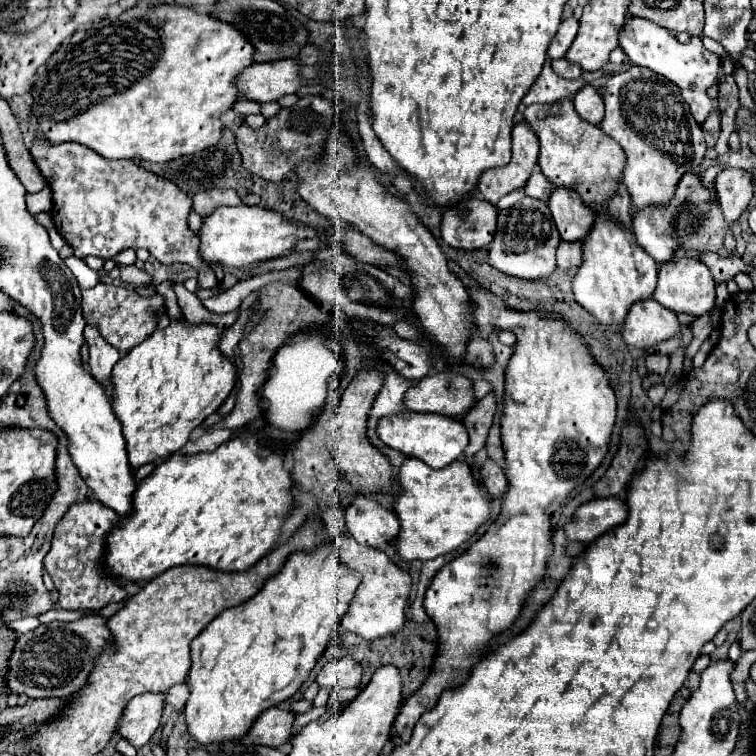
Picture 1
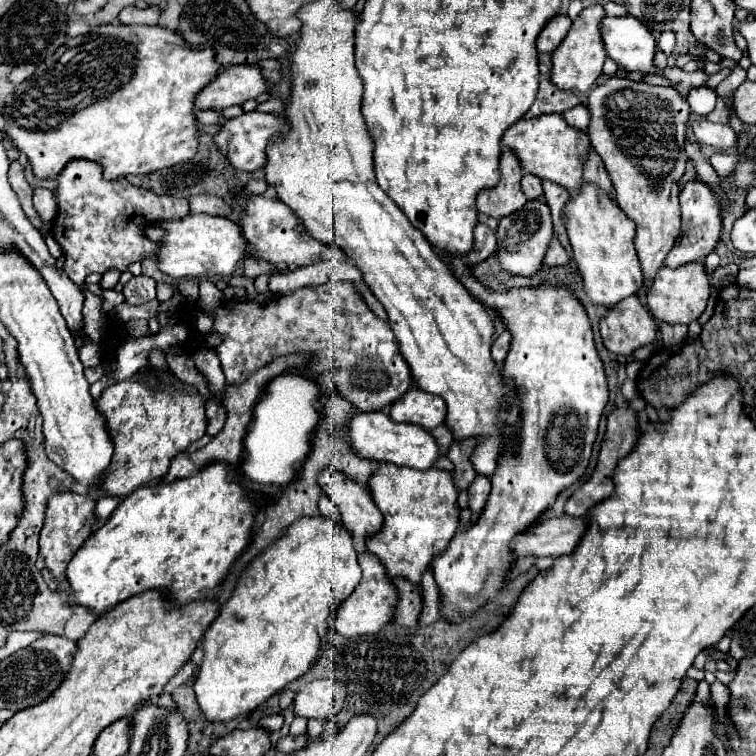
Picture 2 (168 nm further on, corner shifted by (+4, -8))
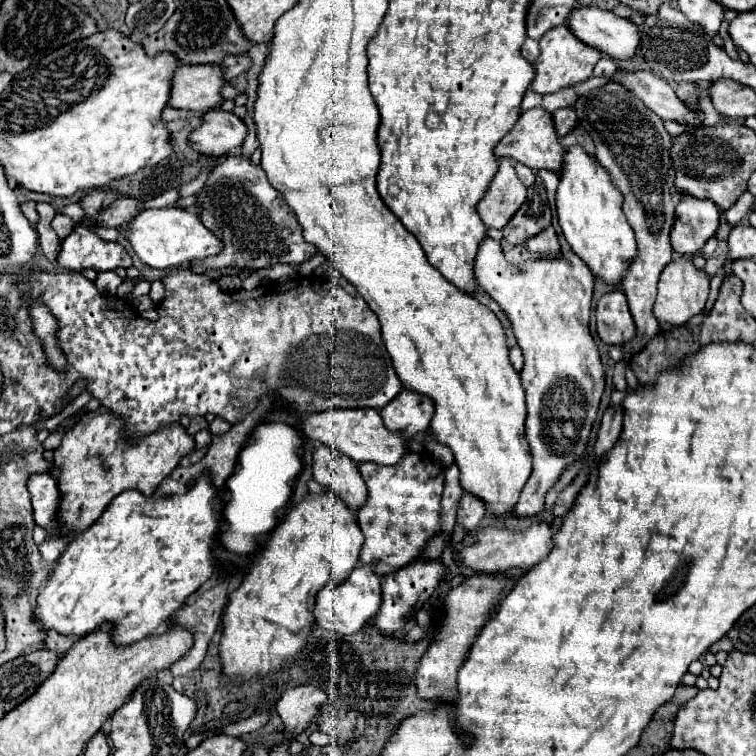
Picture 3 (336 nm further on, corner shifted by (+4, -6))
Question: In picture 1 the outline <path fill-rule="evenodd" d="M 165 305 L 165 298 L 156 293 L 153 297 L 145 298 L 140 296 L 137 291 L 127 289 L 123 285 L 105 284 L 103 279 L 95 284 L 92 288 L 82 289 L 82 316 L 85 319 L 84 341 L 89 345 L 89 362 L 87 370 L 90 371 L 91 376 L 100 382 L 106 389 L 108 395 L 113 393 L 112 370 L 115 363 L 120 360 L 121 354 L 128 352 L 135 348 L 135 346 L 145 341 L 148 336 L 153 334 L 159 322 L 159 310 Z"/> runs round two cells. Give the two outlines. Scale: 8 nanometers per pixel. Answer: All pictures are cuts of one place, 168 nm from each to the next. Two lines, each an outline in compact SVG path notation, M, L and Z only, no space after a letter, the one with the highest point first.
M103 279L95 284L92 288L82 289L82 316L85 319L86 325L91 325L96 328L98 334L103 337L105 343L114 346L118 352L124 354L135 348L135 346L145 341L148 336L153 334L159 322L159 310L165 305L165 298L156 293L153 297L145 298L140 296L137 291L127 289L123 285L105 284Z
M85 326L85 340L89 345L90 354L87 370L97 382L105 387L106 393L111 396L113 393L112 370L115 363L120 360L121 353L114 346L105 343L94 326Z

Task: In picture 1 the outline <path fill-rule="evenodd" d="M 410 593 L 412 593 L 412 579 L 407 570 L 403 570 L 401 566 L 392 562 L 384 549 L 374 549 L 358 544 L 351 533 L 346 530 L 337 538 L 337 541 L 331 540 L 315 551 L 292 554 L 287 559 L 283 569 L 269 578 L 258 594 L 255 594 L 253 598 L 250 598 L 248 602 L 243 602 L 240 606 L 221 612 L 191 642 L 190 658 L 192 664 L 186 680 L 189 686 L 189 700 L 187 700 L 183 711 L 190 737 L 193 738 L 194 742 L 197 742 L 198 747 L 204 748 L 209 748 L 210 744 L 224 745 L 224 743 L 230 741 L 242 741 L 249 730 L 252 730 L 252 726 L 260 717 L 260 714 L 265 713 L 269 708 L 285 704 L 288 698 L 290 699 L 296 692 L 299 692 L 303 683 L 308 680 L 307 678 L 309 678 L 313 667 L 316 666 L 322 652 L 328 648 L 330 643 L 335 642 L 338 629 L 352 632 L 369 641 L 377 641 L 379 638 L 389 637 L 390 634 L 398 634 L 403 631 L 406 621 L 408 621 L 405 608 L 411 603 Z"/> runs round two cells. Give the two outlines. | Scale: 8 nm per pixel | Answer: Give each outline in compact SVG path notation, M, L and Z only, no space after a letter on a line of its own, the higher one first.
M349 531L342 532L342 535L337 538L337 545L343 565L350 572L361 576L351 603L340 619L340 629L357 634L369 641L377 641L379 638L403 631L408 621L405 608L411 603L412 579L409 572L392 562L384 549L374 549L358 544Z
M335 540L312 552L296 552L287 559L279 573L265 582L258 594L240 606L221 612L193 639L190 644L192 664L186 680L189 700L183 713L188 733L198 747L242 741L260 714L285 704L288 698L299 692L322 652L335 642L340 619L360 580L360 574L350 572L343 565Z

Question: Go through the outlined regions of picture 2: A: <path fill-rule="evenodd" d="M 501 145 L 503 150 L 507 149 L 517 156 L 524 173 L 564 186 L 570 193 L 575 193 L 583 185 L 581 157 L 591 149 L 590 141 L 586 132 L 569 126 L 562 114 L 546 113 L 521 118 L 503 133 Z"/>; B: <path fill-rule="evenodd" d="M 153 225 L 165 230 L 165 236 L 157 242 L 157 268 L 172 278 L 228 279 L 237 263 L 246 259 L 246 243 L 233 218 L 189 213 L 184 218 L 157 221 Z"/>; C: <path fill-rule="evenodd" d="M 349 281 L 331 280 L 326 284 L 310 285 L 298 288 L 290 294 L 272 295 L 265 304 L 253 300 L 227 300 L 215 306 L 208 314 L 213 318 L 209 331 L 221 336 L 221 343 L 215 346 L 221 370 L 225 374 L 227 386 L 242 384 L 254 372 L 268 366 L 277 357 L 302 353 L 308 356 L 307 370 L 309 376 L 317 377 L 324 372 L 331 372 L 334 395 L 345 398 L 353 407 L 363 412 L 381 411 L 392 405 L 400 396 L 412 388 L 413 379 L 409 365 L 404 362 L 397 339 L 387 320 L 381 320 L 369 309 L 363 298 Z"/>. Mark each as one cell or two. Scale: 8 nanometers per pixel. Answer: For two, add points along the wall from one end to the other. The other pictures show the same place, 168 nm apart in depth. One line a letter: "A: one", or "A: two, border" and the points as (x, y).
A: one
B: one
C: one

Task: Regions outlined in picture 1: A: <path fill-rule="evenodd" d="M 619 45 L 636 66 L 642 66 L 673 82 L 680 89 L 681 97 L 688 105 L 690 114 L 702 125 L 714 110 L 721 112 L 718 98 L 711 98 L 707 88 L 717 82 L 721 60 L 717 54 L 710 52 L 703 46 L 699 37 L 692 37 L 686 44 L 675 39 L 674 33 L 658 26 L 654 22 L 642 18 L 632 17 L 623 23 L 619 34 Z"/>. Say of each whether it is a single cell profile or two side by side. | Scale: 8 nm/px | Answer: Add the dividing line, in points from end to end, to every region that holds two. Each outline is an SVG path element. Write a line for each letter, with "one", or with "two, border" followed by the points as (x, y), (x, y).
A: one

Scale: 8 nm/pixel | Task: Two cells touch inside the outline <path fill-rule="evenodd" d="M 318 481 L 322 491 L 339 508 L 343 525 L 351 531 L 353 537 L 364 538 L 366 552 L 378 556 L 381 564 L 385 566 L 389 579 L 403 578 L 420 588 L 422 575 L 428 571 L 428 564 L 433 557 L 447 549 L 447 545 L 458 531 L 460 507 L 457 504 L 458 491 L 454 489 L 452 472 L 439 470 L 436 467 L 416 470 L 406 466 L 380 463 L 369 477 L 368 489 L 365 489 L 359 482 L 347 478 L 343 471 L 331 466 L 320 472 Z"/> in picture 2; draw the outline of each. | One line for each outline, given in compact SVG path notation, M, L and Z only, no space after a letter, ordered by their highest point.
M380 463L369 477L368 491L383 514L383 525L377 533L369 533L364 538L366 552L378 556L389 579L403 578L420 588L428 564L447 549L460 525L458 491L454 489L452 472L436 467L416 470Z
M334 466L323 469L318 481L322 491L339 508L341 521L353 537L367 538L369 533L381 529L383 514L375 506L370 491L362 484L347 478Z

